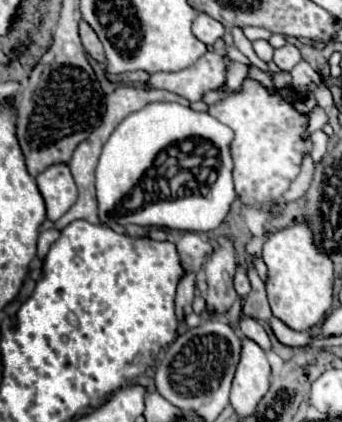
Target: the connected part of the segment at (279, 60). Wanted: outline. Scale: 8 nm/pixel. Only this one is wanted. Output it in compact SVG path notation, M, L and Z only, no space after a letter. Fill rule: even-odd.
M285 45L281 49L275 49L275 55L273 55L273 61L279 69L283 71L291 71L299 61L301 61L301 53L295 45Z

